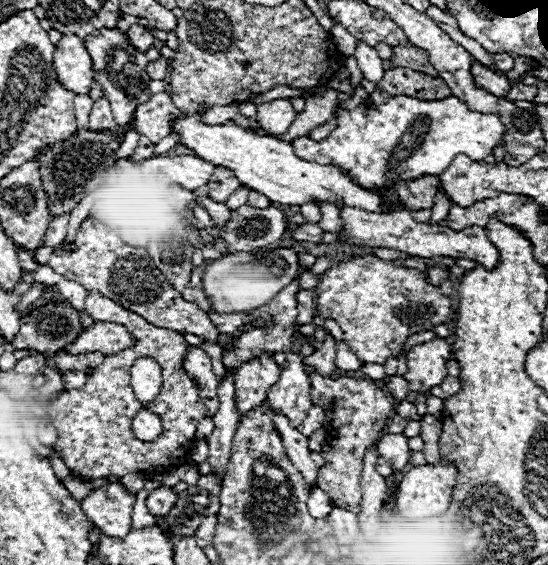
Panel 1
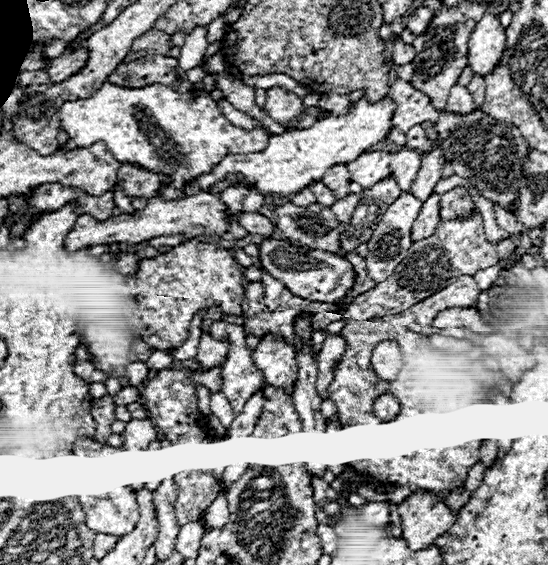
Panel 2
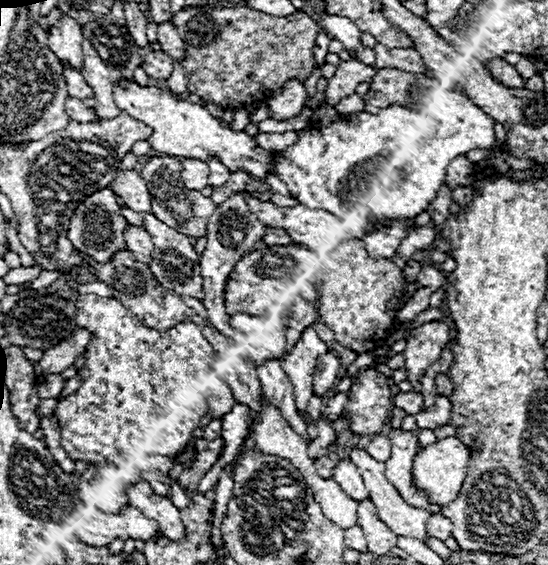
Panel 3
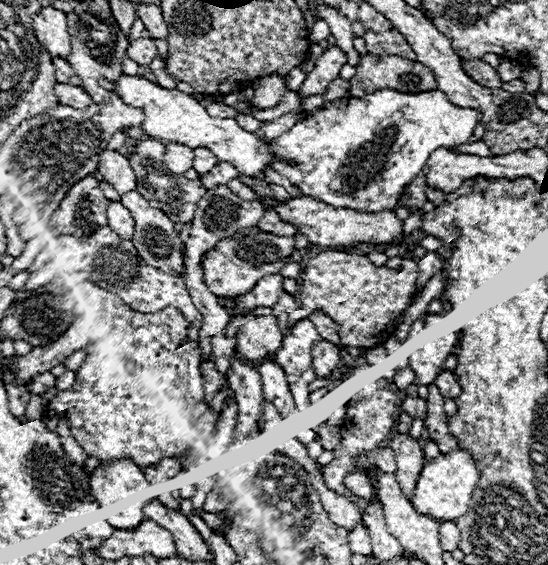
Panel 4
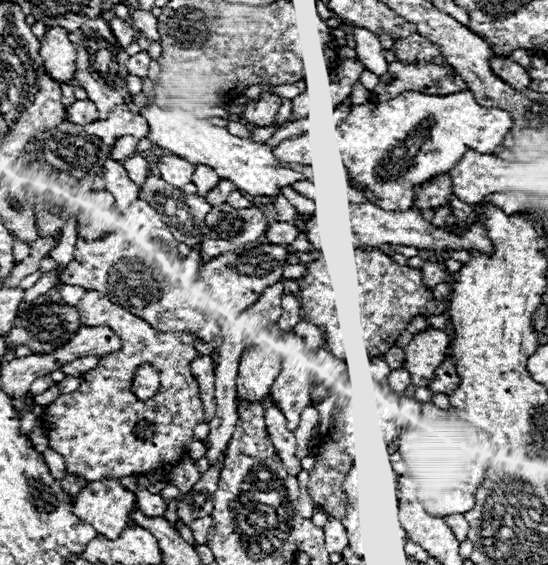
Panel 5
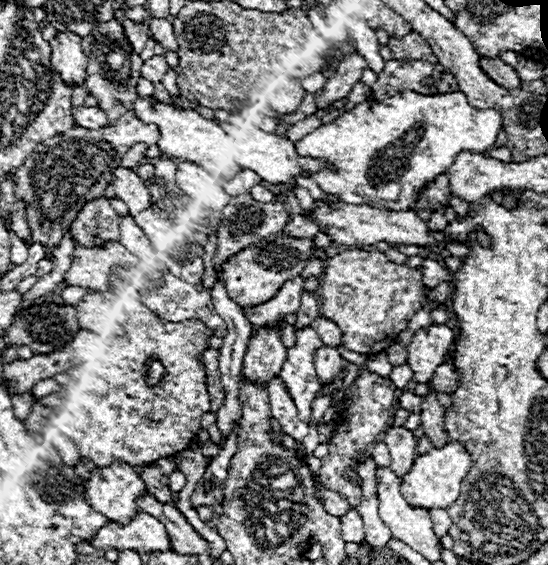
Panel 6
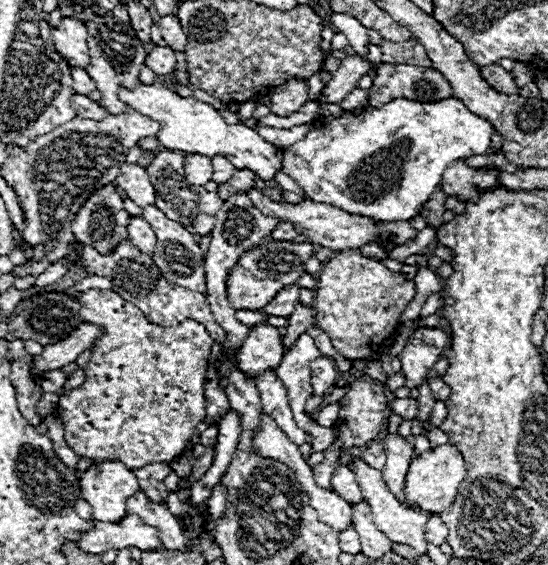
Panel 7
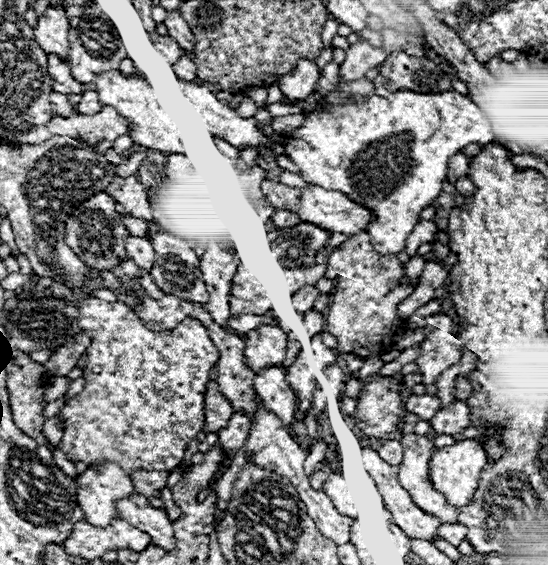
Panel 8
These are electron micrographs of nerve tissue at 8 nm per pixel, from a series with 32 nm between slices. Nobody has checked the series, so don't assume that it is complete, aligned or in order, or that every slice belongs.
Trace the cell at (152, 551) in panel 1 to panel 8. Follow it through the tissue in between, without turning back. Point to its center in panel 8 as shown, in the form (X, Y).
(89, 542)

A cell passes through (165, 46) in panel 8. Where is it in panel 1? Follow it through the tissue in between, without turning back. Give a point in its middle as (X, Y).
(159, 70)

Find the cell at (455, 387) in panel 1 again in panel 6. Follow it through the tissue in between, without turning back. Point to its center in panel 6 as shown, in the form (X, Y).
(447, 380)

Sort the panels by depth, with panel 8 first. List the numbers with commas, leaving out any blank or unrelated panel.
8, 3, 7, 4, 6, 5, 2, 1

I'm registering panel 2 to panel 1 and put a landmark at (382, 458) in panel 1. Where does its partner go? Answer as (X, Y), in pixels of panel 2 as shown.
(151, 444)

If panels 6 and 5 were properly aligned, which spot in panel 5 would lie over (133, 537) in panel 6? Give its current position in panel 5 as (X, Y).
(122, 548)

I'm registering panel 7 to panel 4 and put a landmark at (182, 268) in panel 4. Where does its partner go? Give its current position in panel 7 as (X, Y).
(203, 284)

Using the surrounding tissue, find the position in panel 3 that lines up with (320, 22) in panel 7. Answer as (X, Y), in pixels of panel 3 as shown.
(316, 28)

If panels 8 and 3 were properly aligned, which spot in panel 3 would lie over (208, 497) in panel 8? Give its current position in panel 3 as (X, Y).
(212, 483)

